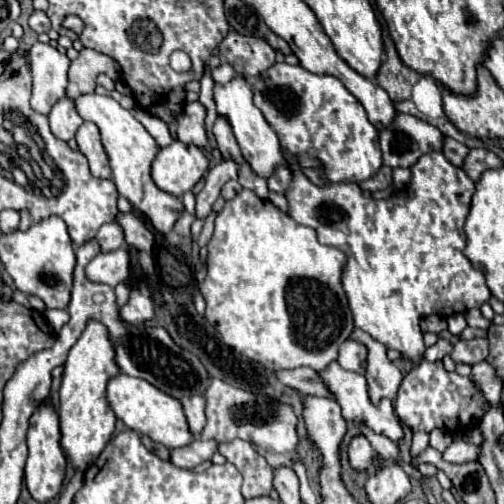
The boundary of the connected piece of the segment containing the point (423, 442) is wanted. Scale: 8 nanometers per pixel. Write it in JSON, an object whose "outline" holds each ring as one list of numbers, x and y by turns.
{"outline":[[414,432,412,436,412,446,410,446,410,454,418,456,428,448,428,434,426,432]]}

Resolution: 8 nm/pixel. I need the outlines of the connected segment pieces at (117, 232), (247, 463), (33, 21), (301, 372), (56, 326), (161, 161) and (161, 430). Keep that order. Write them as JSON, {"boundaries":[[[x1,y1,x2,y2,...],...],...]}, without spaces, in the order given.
{"boundaries":[[[108,222,98,230,96,236,102,252,110,252,110,250,118,250,124,246,124,232,122,226,118,222]],[[234,440,228,444,220,444,218,452,242,472,242,476,244,476,244,486,242,486,244,498,264,496,272,490,274,470,254,450,254,446,250,446,250,442]],[[34,10,30,16,30,28,36,32,48,32,50,30,50,18,42,10]],[[296,368,296,370,282,370,276,374,280,378,282,384,308,394,308,396,322,396,322,398,334,398,332,390,322,382,322,378,318,376,316,370,310,368]],[[46,310,44,312,44,316,46,316,46,320,48,320,48,326,54,330,54,332,58,332,66,322,68,322,68,310]],[[174,140,170,146,160,148,156,160,152,162,152,178,154,178,156,186,172,196,182,196,184,192,192,190,194,184,200,178,204,178,206,172,208,172,208,158,206,158,204,150,194,144,184,144,180,140]],[[120,374,108,382,108,402,116,416,132,430,150,436,156,444,164,444,168,450,190,446,196,438,188,428,188,420,184,416,184,408,178,398,162,392,142,378,134,378,128,374]]]}

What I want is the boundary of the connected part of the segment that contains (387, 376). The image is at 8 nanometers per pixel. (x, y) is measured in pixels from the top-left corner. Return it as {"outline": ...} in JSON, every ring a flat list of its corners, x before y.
{"outline":[[354,330,350,336,352,340,358,340,368,346,368,364,366,364,366,380,368,380,368,394,374,404,378,404,382,398,396,398,398,386,402,382,400,370,386,358,386,346,372,340,366,332]]}

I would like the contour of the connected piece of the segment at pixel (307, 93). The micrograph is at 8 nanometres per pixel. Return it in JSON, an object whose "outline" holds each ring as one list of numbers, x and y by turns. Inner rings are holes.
{"outline":[[278,62,264,70,252,84,254,106,278,134,280,146,290,154,308,154,322,162,320,168,300,168,320,188,340,182,360,184,382,168,378,130,370,124,362,104,332,74,314,74,302,66]]}

